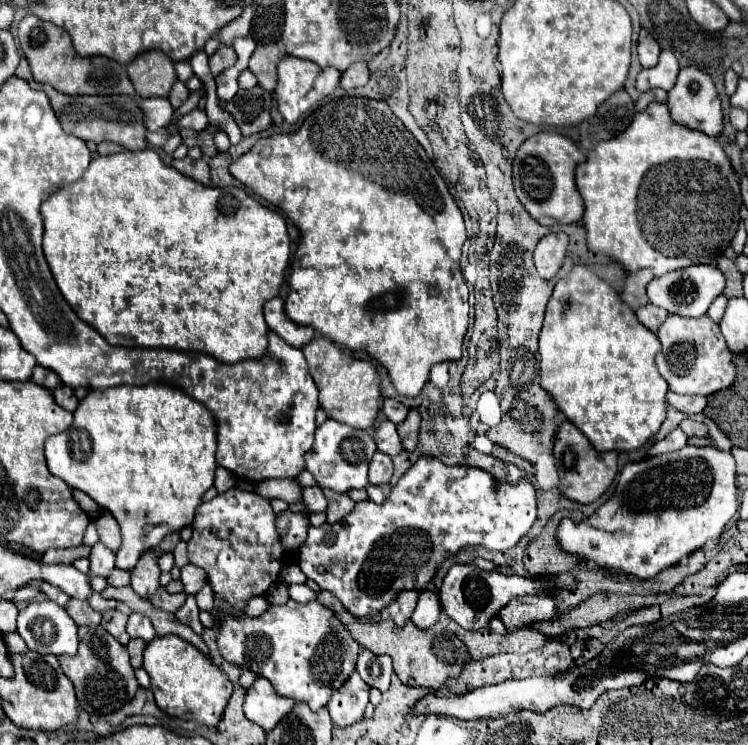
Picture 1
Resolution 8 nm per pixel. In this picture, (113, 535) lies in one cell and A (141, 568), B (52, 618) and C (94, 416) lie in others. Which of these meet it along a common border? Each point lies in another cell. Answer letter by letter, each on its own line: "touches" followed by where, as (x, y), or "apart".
A: apart
B: apart
C: touches (117, 524)

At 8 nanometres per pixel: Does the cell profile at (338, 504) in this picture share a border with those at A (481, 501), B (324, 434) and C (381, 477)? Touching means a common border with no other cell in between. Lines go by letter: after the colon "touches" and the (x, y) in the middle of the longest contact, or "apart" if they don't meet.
A: touches (343, 519)
B: touches (334, 490)
C: apart

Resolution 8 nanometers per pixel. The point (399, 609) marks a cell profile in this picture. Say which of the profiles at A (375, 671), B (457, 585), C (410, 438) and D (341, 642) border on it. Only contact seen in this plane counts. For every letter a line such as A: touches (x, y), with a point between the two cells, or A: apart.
A: apart
B: apart
C: apart
D: apart

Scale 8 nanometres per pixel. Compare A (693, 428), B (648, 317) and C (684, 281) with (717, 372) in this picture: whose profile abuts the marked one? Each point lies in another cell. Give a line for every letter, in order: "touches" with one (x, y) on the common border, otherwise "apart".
A: apart
B: touches (661, 323)
C: touches (687, 316)

